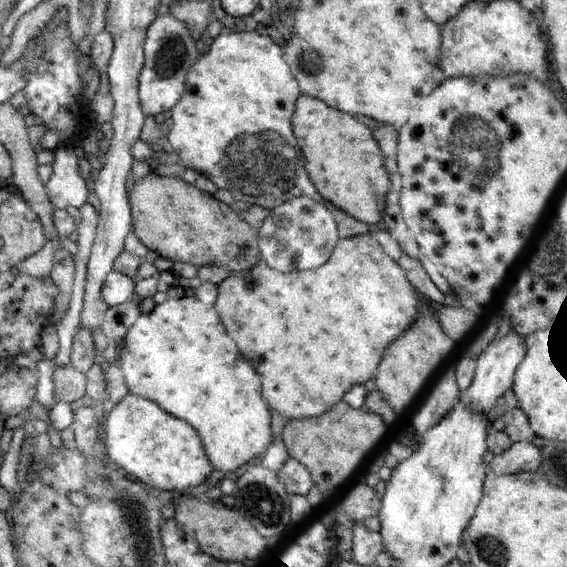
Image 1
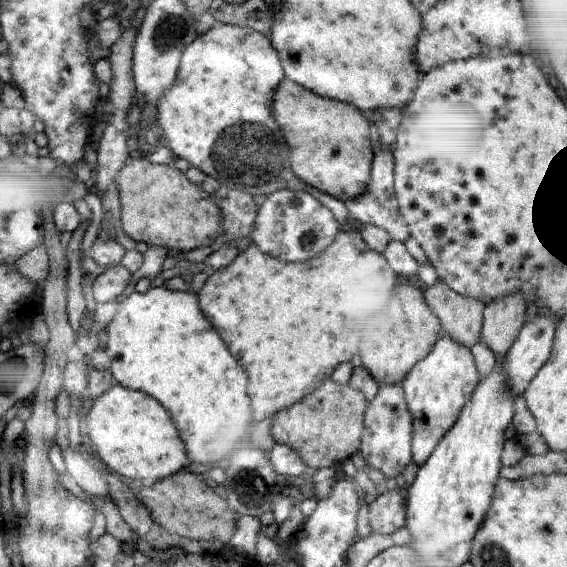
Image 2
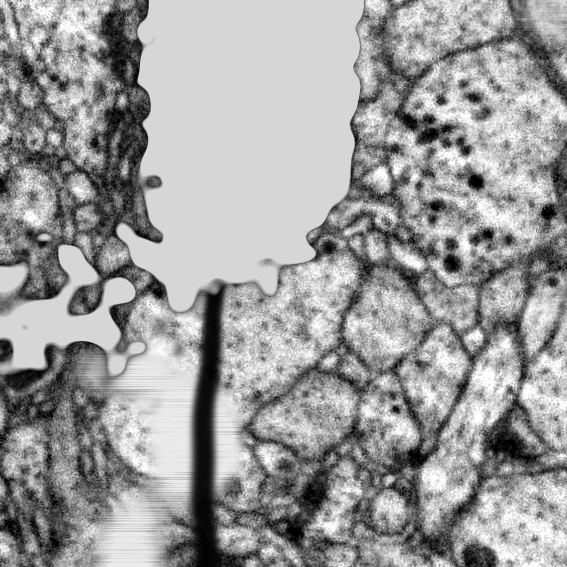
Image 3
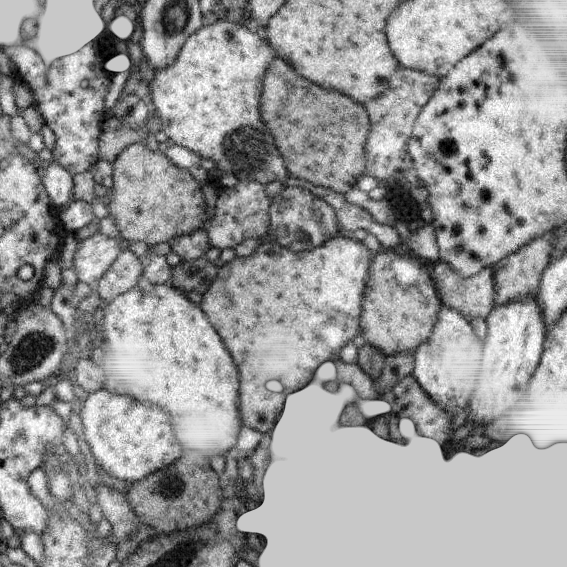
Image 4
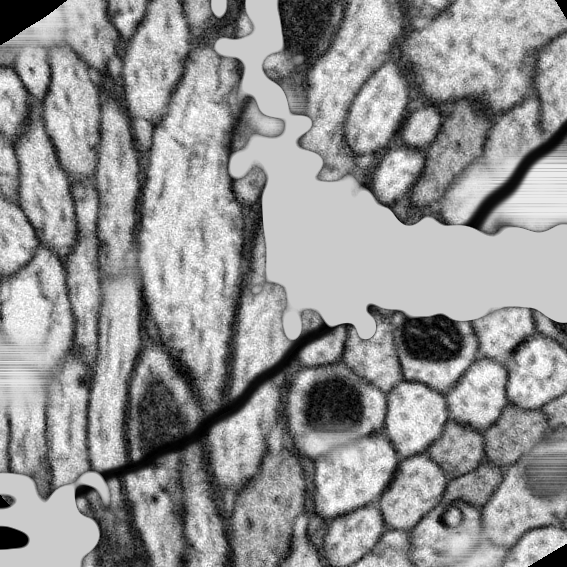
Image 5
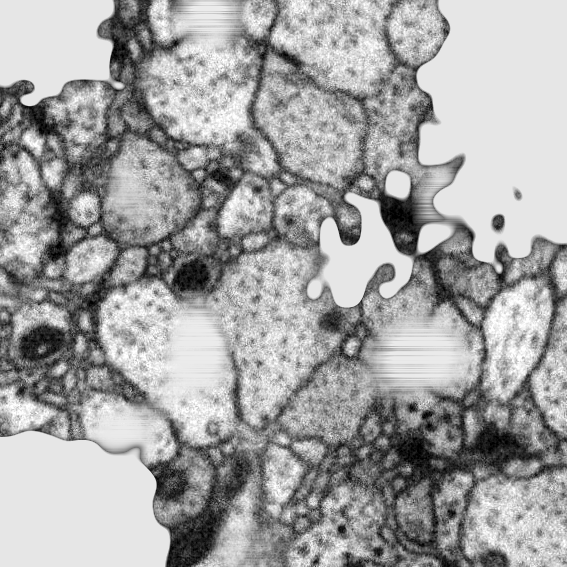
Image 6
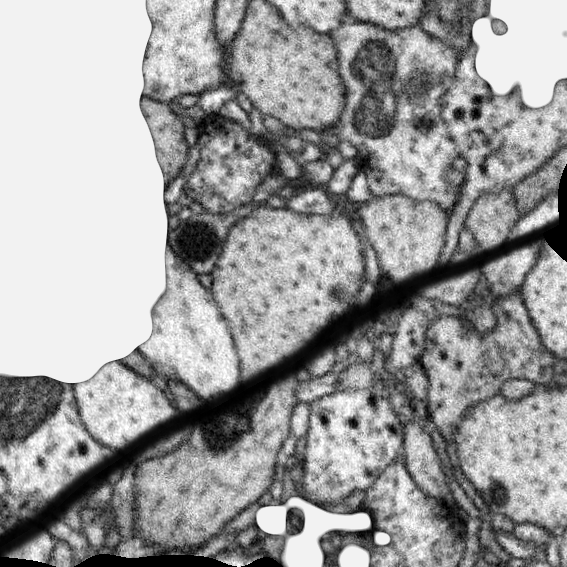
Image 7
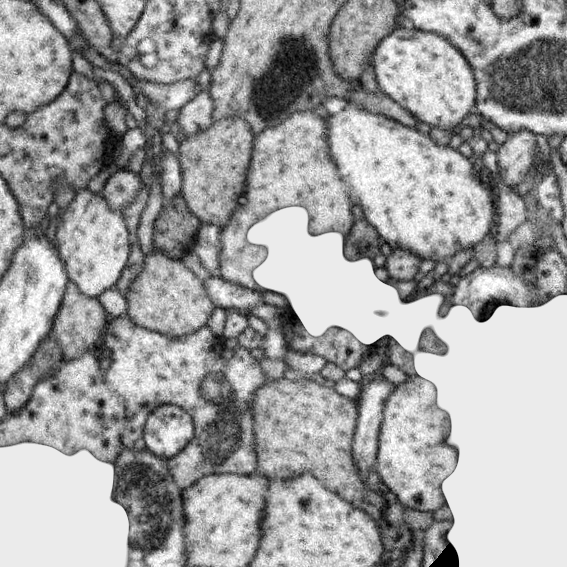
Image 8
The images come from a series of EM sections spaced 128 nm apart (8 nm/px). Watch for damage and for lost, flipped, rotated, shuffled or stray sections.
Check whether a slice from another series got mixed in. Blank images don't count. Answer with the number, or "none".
5

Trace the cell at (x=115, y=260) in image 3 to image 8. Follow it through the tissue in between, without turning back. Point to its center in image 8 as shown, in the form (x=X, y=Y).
(x=515, y=156)

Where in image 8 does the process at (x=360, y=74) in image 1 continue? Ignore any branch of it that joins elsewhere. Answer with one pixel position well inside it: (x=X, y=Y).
(x=311, y=542)

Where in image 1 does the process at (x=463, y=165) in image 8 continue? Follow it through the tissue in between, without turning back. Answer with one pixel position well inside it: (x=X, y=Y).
(x=178, y=356)

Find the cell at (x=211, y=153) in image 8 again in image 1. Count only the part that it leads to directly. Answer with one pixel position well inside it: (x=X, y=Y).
(x=341, y=450)

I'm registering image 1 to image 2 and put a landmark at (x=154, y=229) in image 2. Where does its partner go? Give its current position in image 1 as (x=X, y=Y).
(x=165, y=237)

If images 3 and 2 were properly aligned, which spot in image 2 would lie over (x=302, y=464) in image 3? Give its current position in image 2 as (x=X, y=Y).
(x=316, y=463)

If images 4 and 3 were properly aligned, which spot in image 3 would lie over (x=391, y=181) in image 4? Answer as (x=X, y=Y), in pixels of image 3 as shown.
(x=374, y=182)

